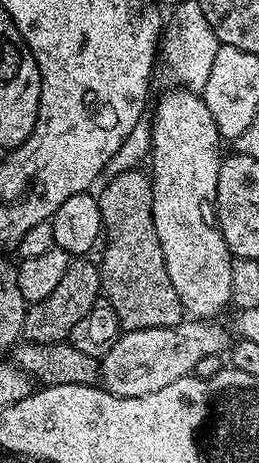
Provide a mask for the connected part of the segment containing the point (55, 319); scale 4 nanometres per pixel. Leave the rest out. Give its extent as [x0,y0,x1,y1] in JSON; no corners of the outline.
[23,256,101,344]

